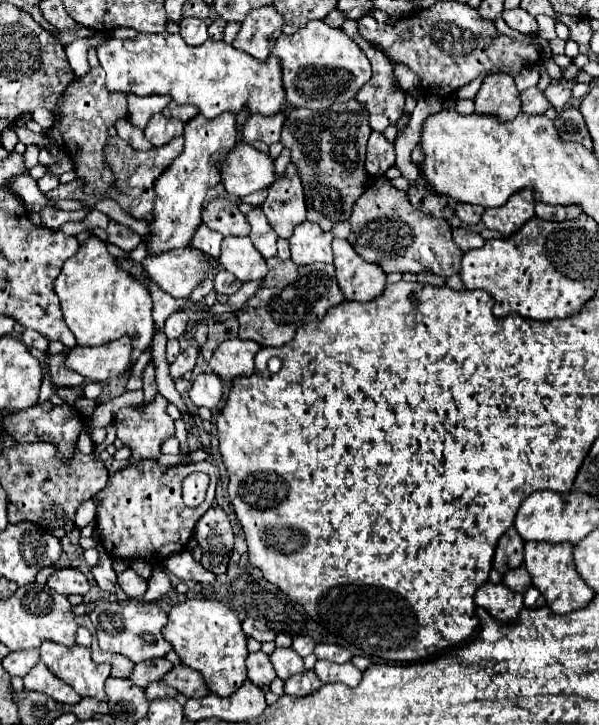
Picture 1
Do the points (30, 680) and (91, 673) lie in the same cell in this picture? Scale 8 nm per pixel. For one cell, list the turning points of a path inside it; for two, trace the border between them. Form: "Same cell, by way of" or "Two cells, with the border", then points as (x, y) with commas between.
Two cells, with the border (40, 661), (45, 663), (51, 674), (54, 674), (65, 684), (72, 686), (75, 692), (82, 697)

